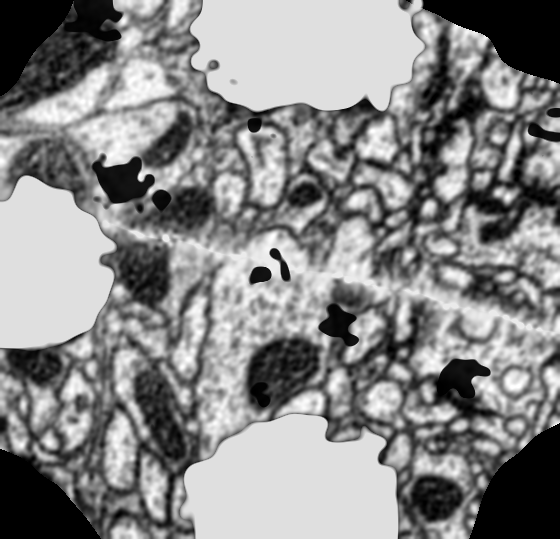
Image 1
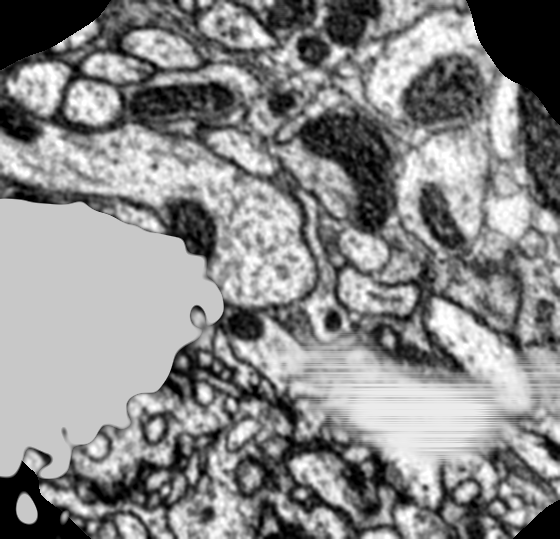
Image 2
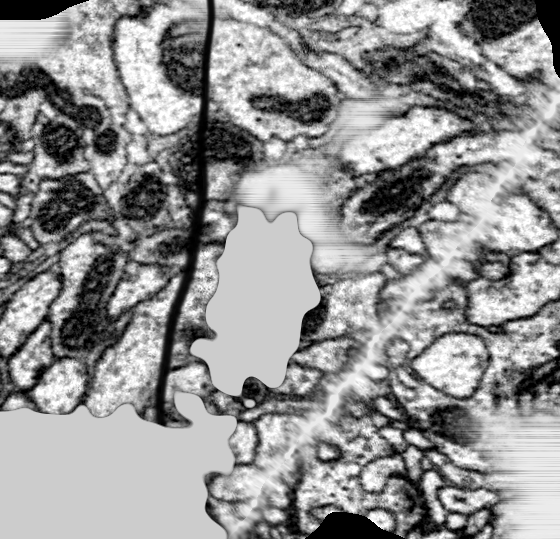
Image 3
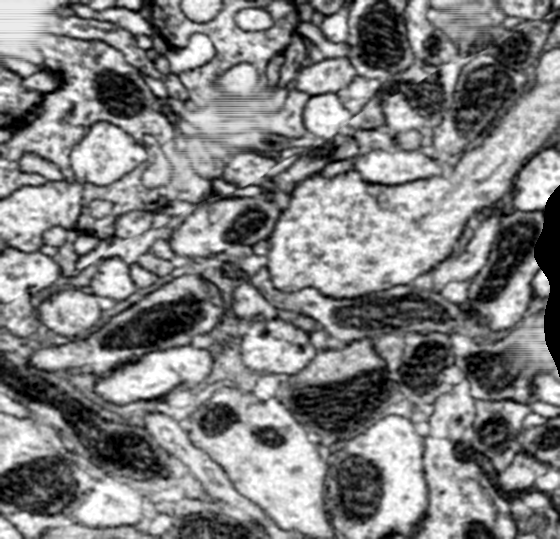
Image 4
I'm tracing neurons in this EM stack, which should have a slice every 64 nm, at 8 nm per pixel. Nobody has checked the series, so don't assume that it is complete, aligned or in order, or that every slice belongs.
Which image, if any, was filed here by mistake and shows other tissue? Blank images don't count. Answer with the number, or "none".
none

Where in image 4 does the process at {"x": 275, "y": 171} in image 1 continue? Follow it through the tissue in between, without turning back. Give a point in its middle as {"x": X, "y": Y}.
{"x": 249, "y": 305}

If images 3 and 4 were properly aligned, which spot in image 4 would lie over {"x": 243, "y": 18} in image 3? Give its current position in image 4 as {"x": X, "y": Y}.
{"x": 278, "y": 521}

